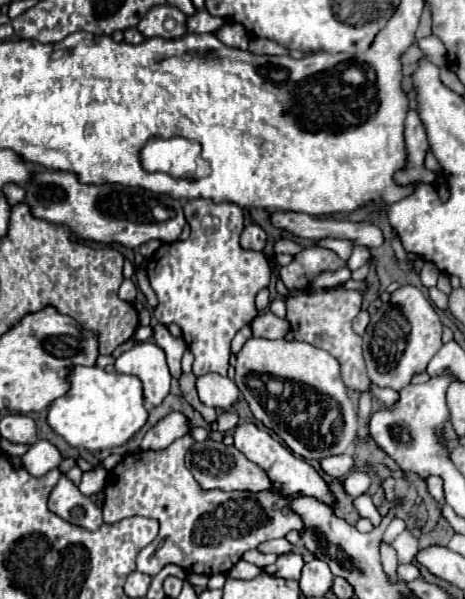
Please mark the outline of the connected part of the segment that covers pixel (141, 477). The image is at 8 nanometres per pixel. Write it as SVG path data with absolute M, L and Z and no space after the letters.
M184 435L160 451L142 451L122 459L114 471L108 471L104 487L104 521L116 523L124 517L152 517L160 523L158 537L140 551L136 565L140 573L156 575L166 563L182 567L186 573L216 575L228 573L244 551L256 549L268 539L286 537L290 531L302 535L304 523L300 515L290 511L290 501L298 495L316 497L328 507L336 505L336 497L320 473L302 457L292 455L286 447L266 435L264 471L272 489L264 493L250 491L204 491L184 465L184 453L194 439Z

